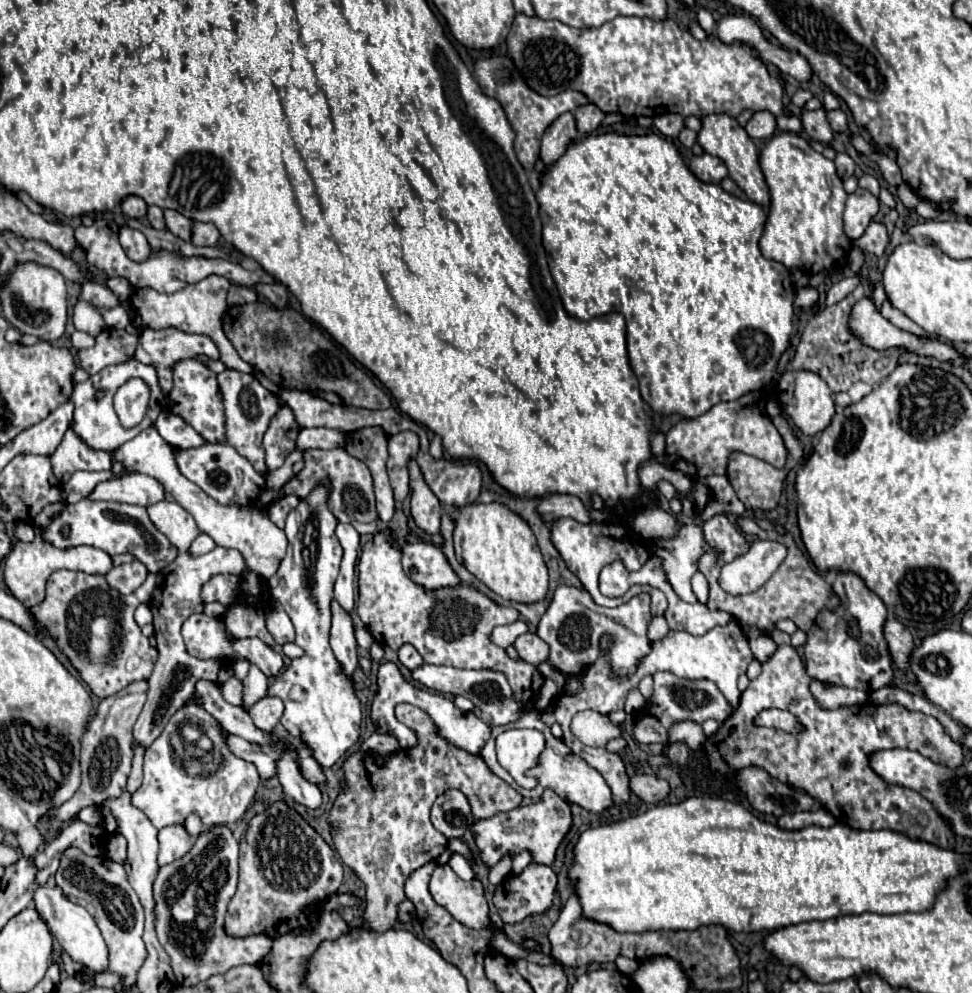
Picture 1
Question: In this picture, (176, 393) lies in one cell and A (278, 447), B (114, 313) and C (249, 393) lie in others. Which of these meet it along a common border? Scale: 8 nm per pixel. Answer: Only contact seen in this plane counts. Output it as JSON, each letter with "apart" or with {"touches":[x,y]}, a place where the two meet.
{"A":"apart","B":"apart","C":{"touches":[223,406]}}

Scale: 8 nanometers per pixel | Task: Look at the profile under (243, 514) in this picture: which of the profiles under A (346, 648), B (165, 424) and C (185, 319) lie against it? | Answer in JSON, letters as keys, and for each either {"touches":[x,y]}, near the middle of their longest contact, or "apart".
{"A":"apart","B":{"touches":[163,437]},"C":"apart"}

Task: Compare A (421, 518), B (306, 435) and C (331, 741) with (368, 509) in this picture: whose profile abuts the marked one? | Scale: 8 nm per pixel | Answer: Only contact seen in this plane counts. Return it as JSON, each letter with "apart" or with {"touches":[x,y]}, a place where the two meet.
{"A":"apart","B":{"touches":[324,448]},"C":{"touches":[328,497]}}

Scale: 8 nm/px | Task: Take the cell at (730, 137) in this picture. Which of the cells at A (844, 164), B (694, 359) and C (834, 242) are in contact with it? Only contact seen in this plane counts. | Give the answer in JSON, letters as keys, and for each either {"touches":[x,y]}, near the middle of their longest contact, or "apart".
{"A":"apart","B":{"touches":[757,203]},"C":{"touches":[765,179]}}

